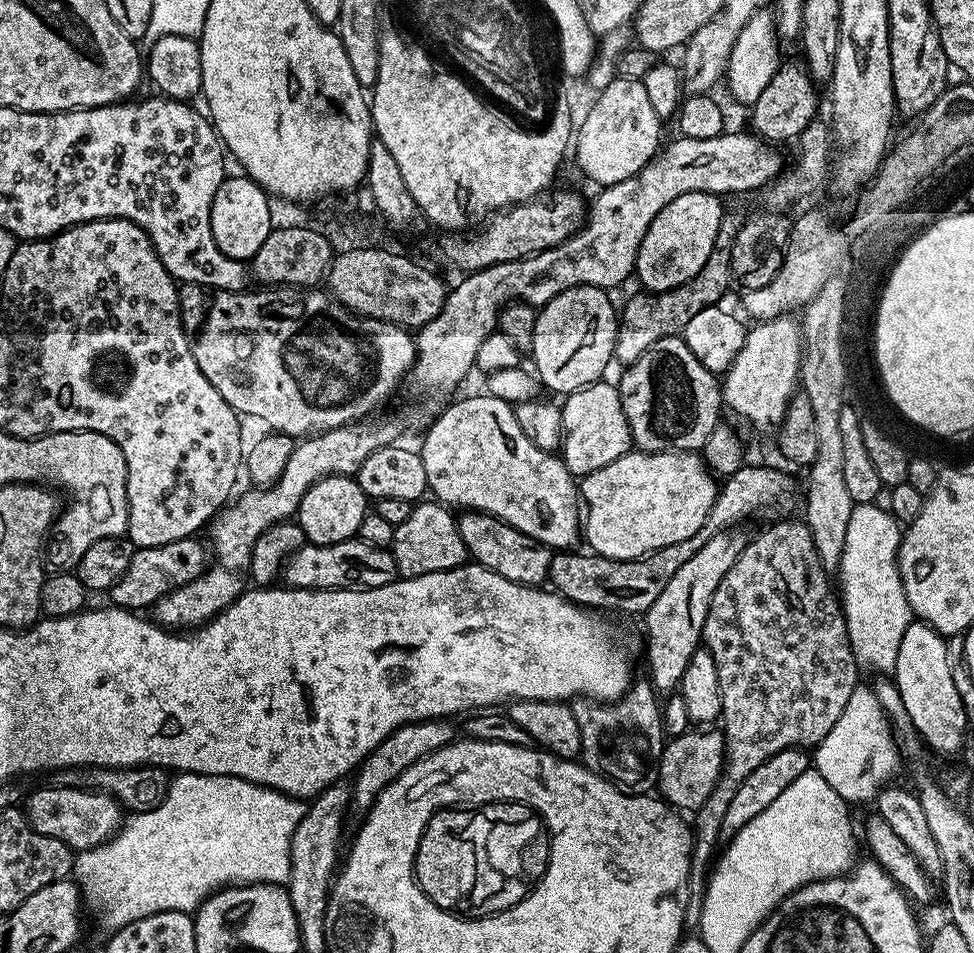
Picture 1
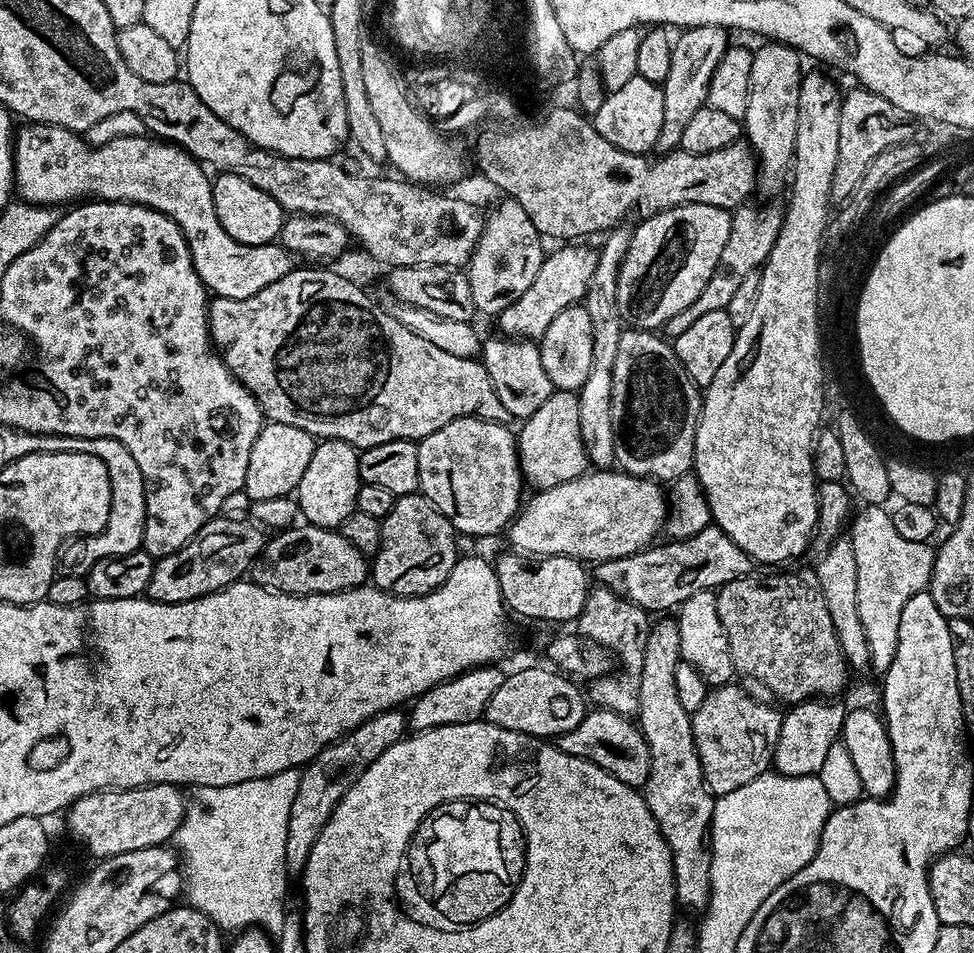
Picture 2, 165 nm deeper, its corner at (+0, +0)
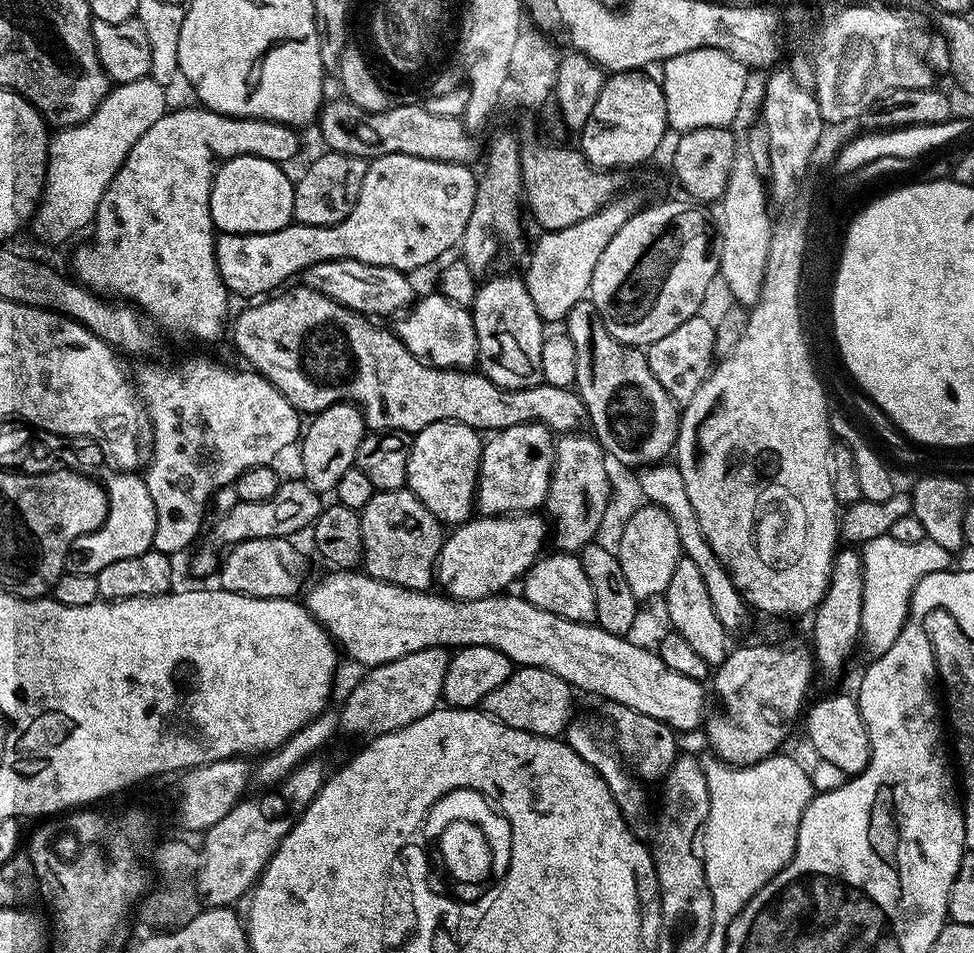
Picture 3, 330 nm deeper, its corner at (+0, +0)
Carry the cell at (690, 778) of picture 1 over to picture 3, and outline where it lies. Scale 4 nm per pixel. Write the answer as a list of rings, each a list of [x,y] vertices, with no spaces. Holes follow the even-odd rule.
[[[752,644],[749,648],[733,647],[728,656],[715,669],[716,692],[720,695],[720,704],[724,712],[717,716],[709,715],[706,720],[708,728],[708,744],[716,759],[724,760],[733,766],[757,764],[767,756],[777,755],[780,743],[788,736],[792,723],[801,719],[805,711],[804,699],[808,696],[808,683],[814,676],[814,656],[807,647],[800,644],[772,644],[763,648],[760,644]]]

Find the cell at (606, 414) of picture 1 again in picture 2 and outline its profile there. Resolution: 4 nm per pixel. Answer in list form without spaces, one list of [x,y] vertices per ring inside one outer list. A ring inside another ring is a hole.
[[[553,391],[552,396],[542,402],[542,407],[534,410],[531,418],[523,421],[519,427],[520,474],[533,489],[562,486],[562,482],[570,482],[584,475],[590,463],[579,430],[579,398],[575,391]]]

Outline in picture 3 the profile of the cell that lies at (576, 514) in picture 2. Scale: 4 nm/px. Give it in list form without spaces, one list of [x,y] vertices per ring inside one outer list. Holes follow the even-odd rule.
[[[536,512],[469,518],[447,533],[436,560],[435,579],[453,600],[477,600],[503,593],[540,559],[550,524]]]

